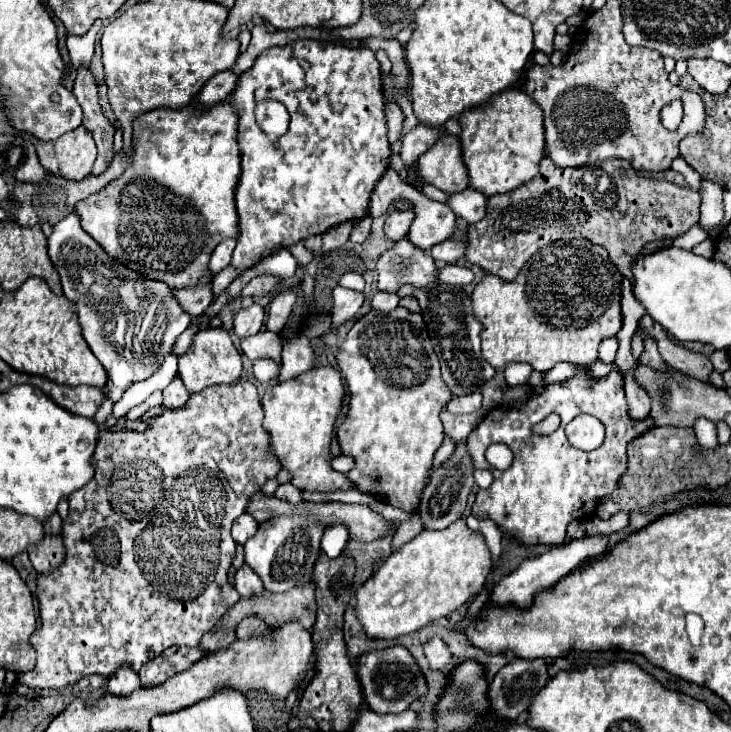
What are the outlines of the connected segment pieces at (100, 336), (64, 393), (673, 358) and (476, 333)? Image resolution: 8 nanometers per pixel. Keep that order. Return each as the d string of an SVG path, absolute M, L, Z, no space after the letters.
M76 214L54 226L48 238L48 254L60 274L64 296L78 306L84 340L108 372L104 392L116 402L134 382L150 378L160 368L176 336L188 328L190 316L180 308L168 284L148 280L110 258L104 248L84 232Z
M44 378L44 394L50 396L58 406L66 408L68 412L74 412L78 416L94 418L98 406L106 398L102 390L92 386L58 386L56 382Z
M658 338L658 350L660 350L662 360L666 364L670 364L674 370L684 372L686 376L692 376L696 380L710 382L710 374L712 374L714 366L712 366L708 356L686 350L670 338Z
M404 284L398 290L398 296L400 298L412 296L418 300L424 322L432 336L434 352L442 364L442 378L448 384L450 392L454 396L480 392L482 382L492 378L488 374L488 370L492 370L492 366L488 366L480 354L482 324L476 320L476 316L472 316L472 302L470 302L470 296L464 292L464 288L448 286L448 284L438 284L432 288L414 288L412 284Z

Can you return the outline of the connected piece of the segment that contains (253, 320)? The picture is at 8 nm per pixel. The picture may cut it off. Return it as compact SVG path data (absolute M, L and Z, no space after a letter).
M252 304L250 308L242 308L234 314L234 332L238 338L254 336L264 326L264 308L260 304Z

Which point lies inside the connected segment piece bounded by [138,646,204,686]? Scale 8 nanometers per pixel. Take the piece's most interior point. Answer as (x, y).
(178, 658)

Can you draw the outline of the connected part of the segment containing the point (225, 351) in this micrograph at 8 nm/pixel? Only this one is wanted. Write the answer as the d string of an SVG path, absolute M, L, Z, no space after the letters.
M206 328L196 334L188 352L178 360L178 376L190 392L200 392L214 384L234 384L242 372L242 358L224 328Z

